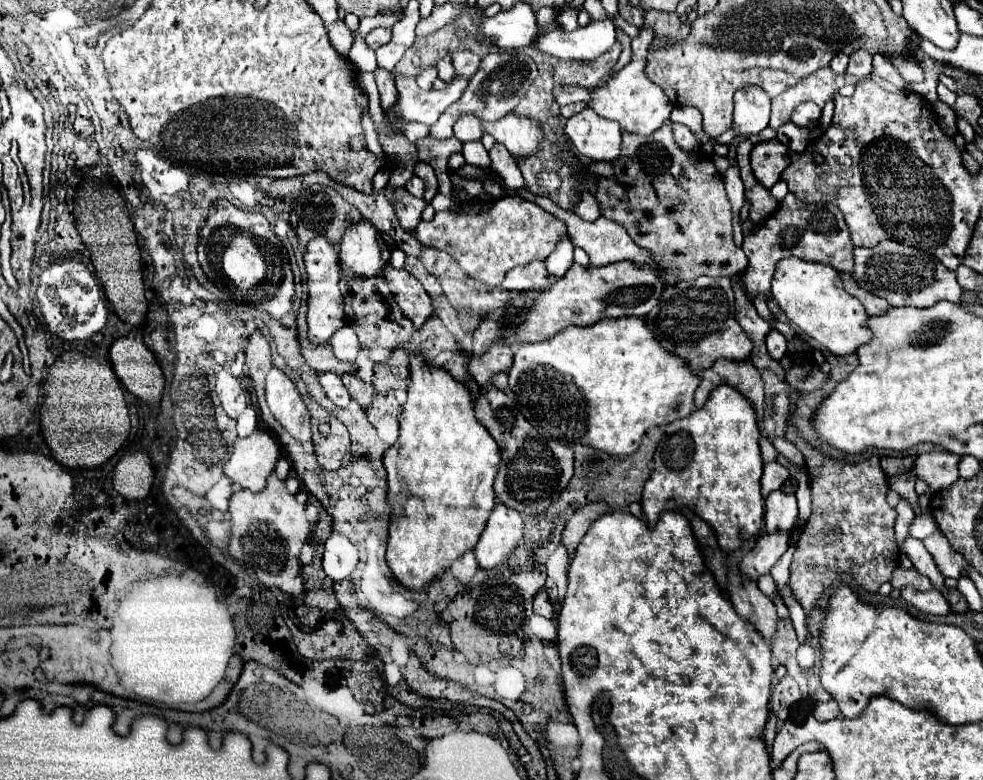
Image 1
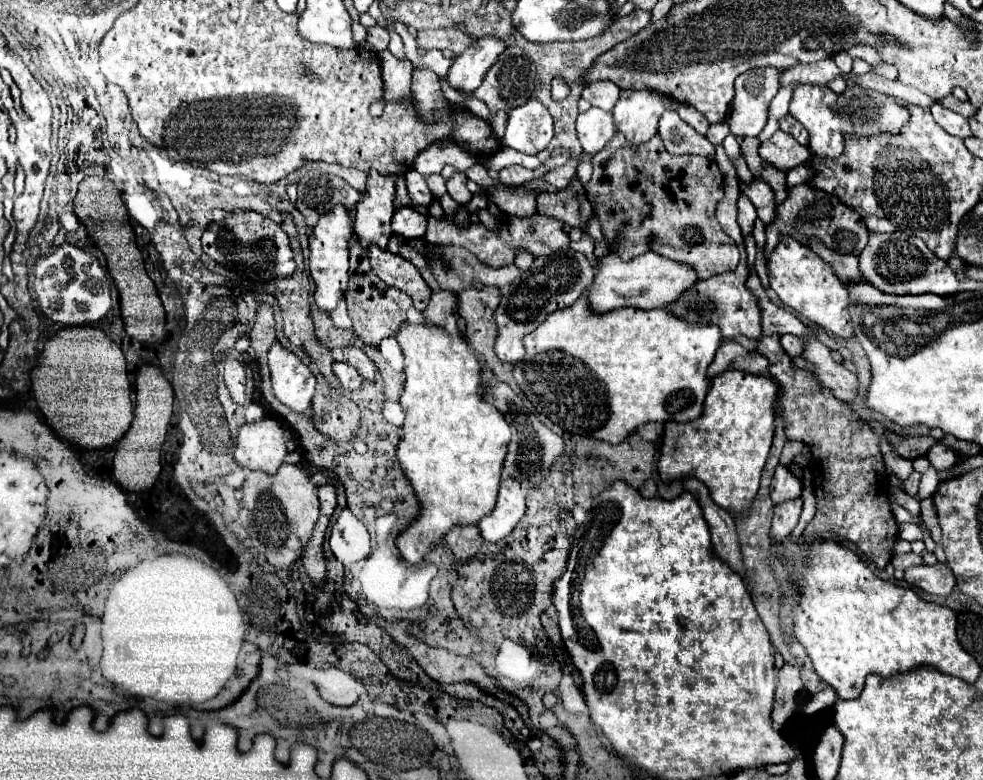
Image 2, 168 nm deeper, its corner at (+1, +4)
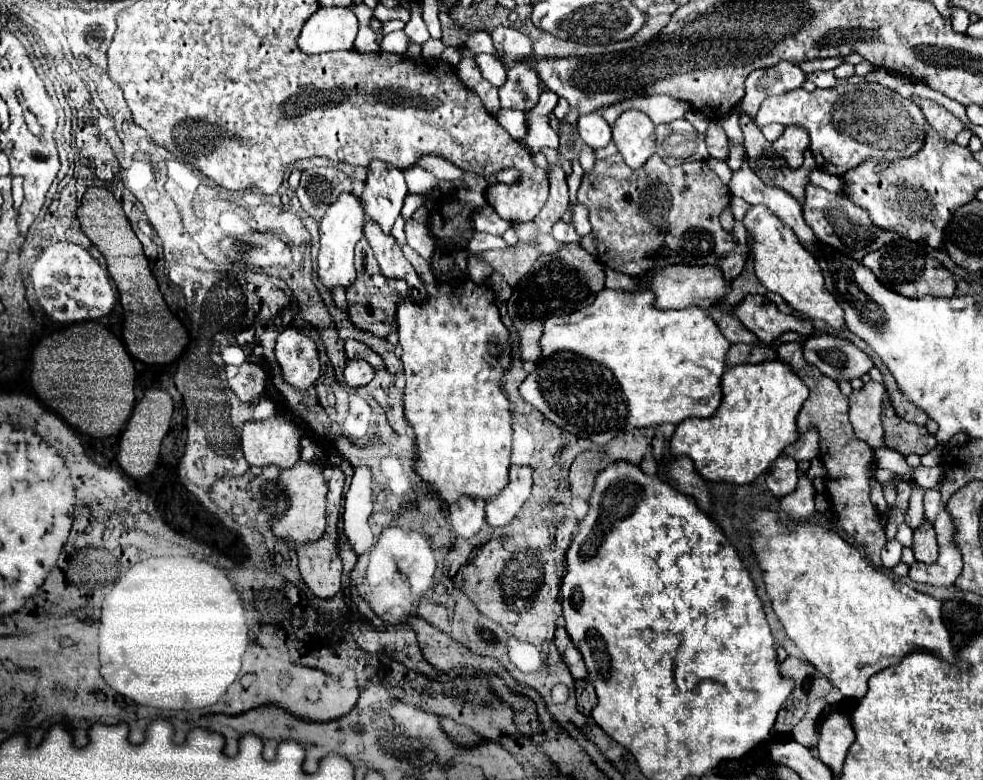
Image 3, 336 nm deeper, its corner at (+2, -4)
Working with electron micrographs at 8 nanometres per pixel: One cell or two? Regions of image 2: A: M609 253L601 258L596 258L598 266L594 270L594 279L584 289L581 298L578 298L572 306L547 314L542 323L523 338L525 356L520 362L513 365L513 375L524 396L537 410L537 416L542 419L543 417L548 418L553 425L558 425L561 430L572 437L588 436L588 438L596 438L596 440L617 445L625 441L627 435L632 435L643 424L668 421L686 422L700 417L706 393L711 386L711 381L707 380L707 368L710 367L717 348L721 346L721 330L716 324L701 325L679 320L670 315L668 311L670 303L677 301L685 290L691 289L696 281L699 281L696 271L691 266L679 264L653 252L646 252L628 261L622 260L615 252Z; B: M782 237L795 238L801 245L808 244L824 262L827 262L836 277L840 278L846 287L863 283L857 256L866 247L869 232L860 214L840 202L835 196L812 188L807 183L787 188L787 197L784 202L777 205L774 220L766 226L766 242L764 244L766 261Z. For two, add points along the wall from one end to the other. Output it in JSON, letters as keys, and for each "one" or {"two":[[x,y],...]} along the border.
{"A":{"two":[[583,295],[588,308],[596,313],[626,306],[667,309]]},"B":{"two":[[808,244],[815,238],[839,253],[849,253],[856,257]]}}

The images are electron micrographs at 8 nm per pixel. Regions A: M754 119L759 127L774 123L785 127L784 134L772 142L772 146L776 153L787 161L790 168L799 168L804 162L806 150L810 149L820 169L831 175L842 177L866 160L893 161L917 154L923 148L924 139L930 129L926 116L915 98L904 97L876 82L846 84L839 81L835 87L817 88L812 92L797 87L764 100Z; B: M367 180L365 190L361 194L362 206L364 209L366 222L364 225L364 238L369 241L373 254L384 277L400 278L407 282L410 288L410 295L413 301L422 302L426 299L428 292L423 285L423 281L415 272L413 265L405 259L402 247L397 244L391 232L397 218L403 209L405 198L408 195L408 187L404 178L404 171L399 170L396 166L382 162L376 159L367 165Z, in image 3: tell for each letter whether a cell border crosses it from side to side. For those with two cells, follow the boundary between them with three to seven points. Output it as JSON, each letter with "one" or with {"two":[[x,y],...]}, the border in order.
{"A":{"two":[[785,127],[792,124],[801,125],[810,137],[810,148]]},"B":{"two":[[366,219],[372,220],[384,233],[390,233]]}}

